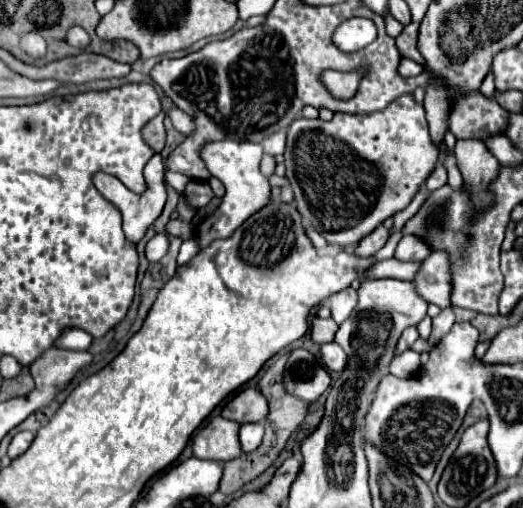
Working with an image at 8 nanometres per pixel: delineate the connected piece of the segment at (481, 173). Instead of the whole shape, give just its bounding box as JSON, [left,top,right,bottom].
[454,139,500,211]

